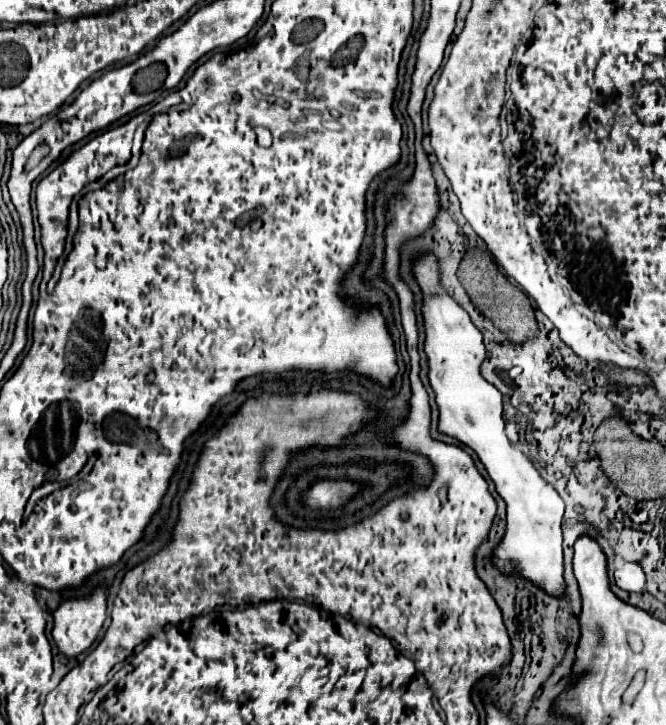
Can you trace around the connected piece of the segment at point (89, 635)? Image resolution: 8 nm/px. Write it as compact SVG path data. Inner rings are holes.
M98 588L88 598L72 598L54 612L54 642L70 658L82 654L96 640L106 620L106 592Z

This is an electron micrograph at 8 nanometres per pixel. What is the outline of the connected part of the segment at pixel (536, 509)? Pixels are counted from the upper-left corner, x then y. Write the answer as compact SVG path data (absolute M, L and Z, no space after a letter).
M424 256L422 260L418 260L416 266L414 266L414 276L416 276L416 280L418 280L418 284L424 292L424 306L422 306L424 328L426 328L424 350L428 354L430 386L436 394L436 404L438 404L438 410L440 410L438 428L440 428L440 432L464 442L466 446L470 446L478 454L478 458L484 464L488 476L496 484L496 492L506 502L506 512L508 512L506 514L506 534L502 538L502 544L498 544L498 548L494 550L496 566L502 572L518 570L524 578L536 582L548 594L562 596L564 594L564 578L562 578L562 572L564 572L564 568L562 568L562 514L564 514L564 502L558 496L558 492L538 474L534 464L522 452L518 452L510 444L510 440L506 438L504 418L502 418L502 394L496 386L492 386L480 374L480 366L486 360L486 346L484 346L482 334L472 324L470 316L442 290L440 282L438 282L436 258L434 256Z

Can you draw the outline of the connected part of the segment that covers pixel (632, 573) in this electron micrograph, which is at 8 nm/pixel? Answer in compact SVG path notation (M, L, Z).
M638 562L618 564L614 576L616 576L616 584L620 588L624 588L624 590L638 590L638 588L644 588L646 586L644 568Z

